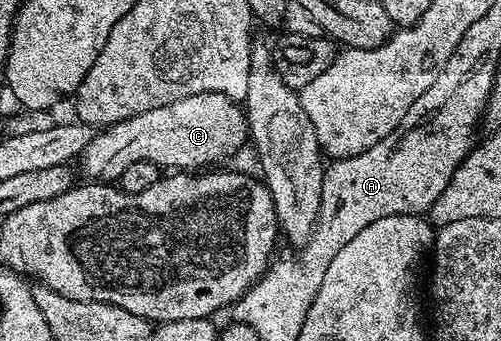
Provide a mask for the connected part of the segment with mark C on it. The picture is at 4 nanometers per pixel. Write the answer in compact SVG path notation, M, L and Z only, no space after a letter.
M195 93L179 101L141 111L138 115L98 130L92 141L81 150L79 162L86 180L117 181L120 180L123 169L127 169L127 165L135 165L135 161L151 161L162 169L205 169L220 164L217 163L220 159L228 160L236 155L237 150L246 146L246 143L245 113L234 100L219 93Z

